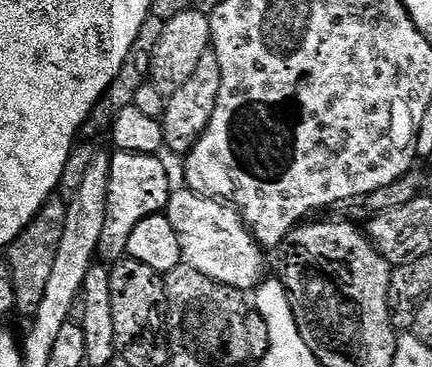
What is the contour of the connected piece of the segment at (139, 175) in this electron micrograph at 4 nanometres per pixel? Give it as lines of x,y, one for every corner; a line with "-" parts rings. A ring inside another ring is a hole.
111,153
109,171
109,203
105,215
105,231
101,231
98,260
103,263
122,261
127,257
129,238
141,219
162,214
173,192
171,177
162,156
149,153

